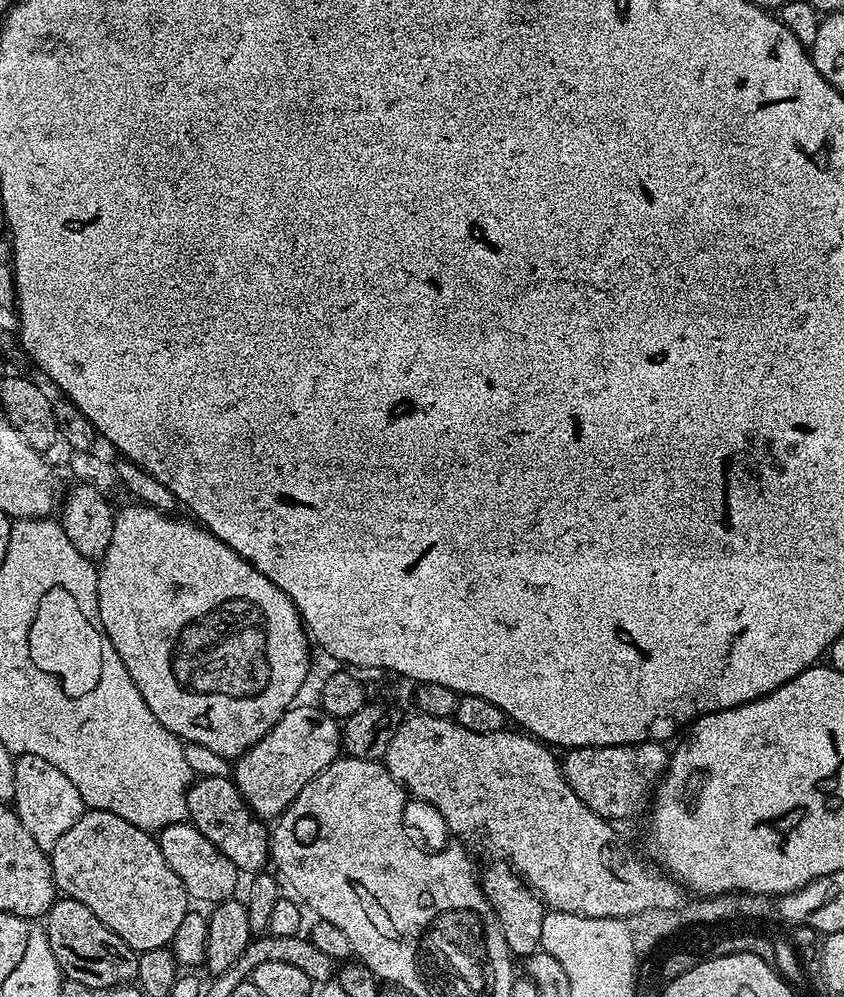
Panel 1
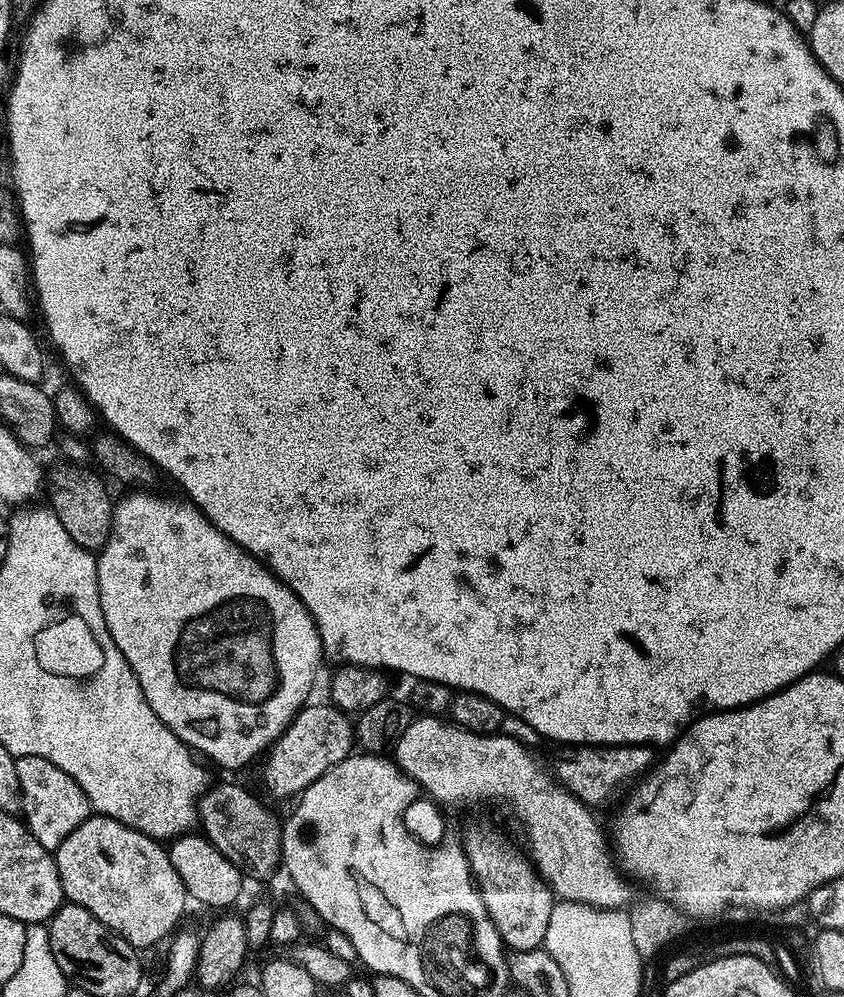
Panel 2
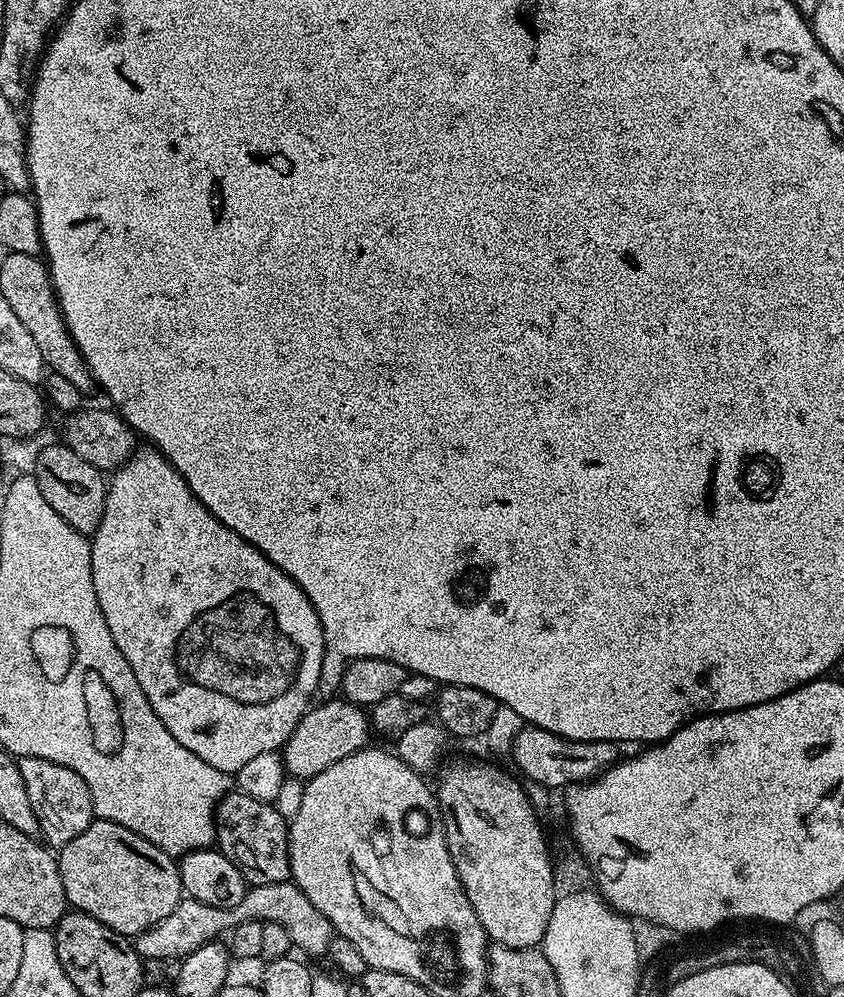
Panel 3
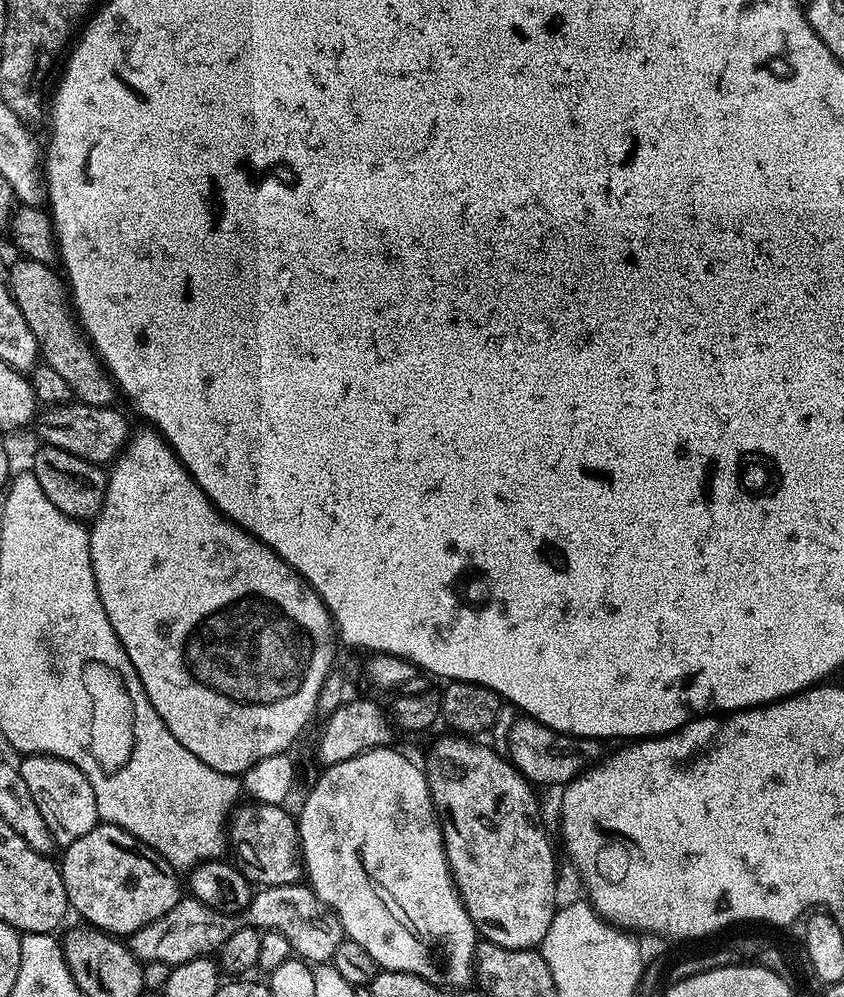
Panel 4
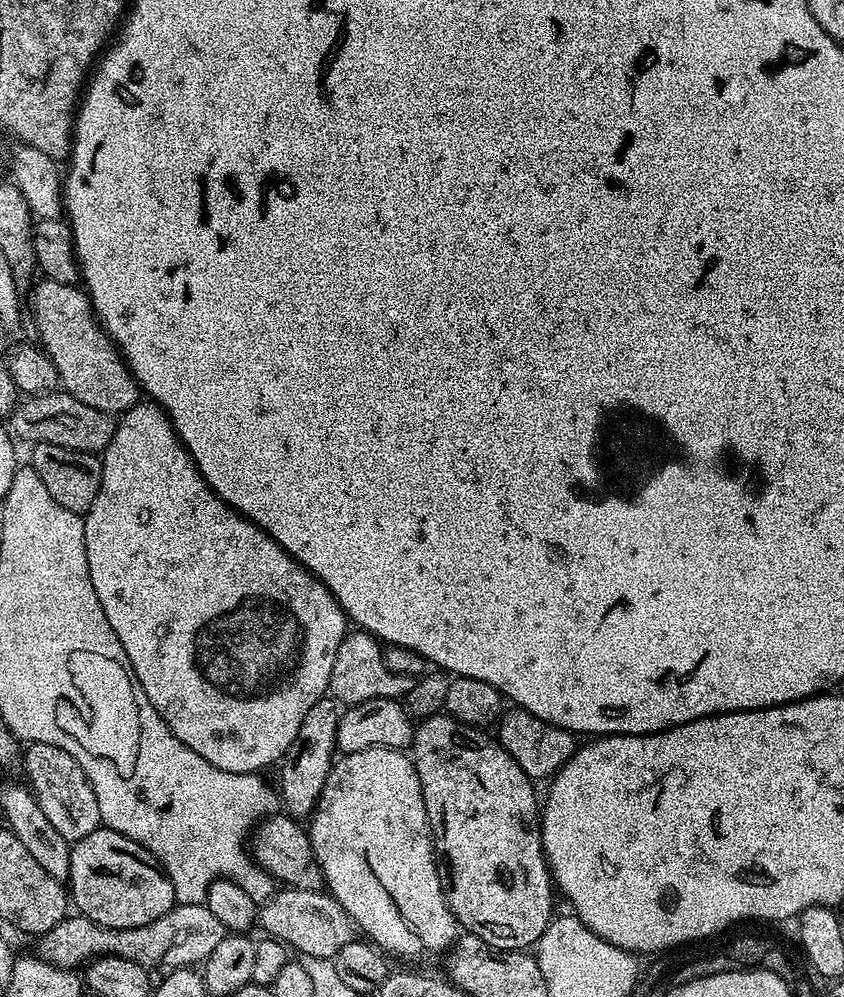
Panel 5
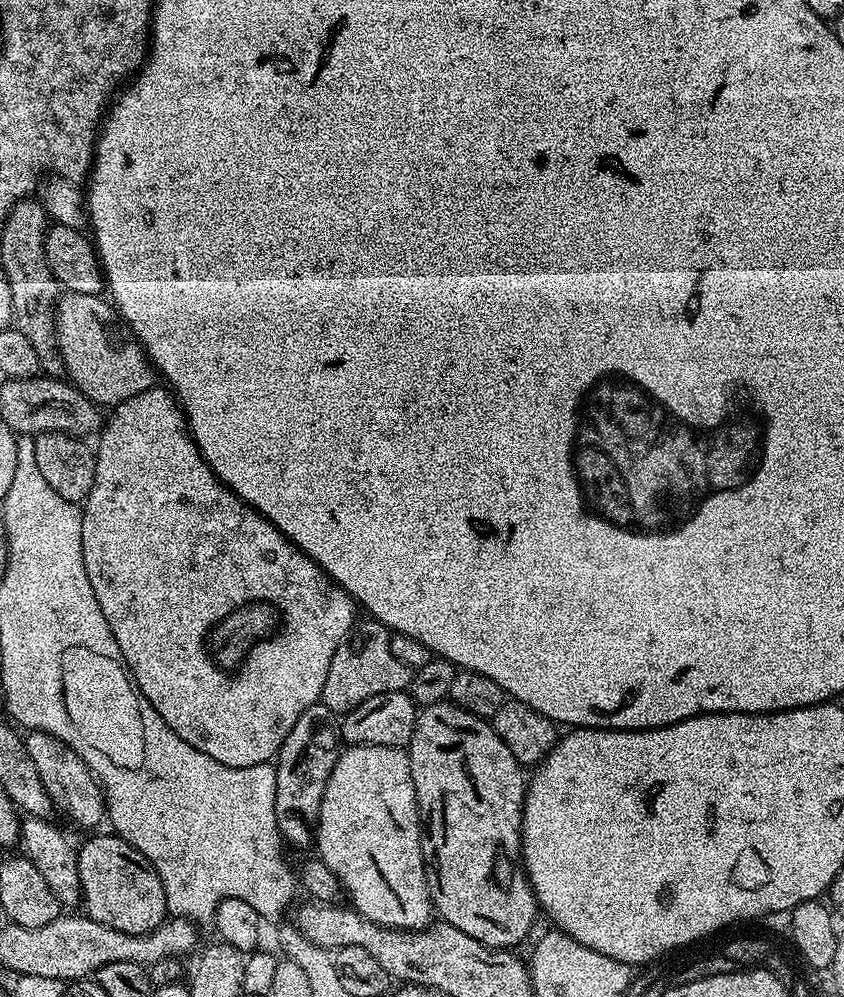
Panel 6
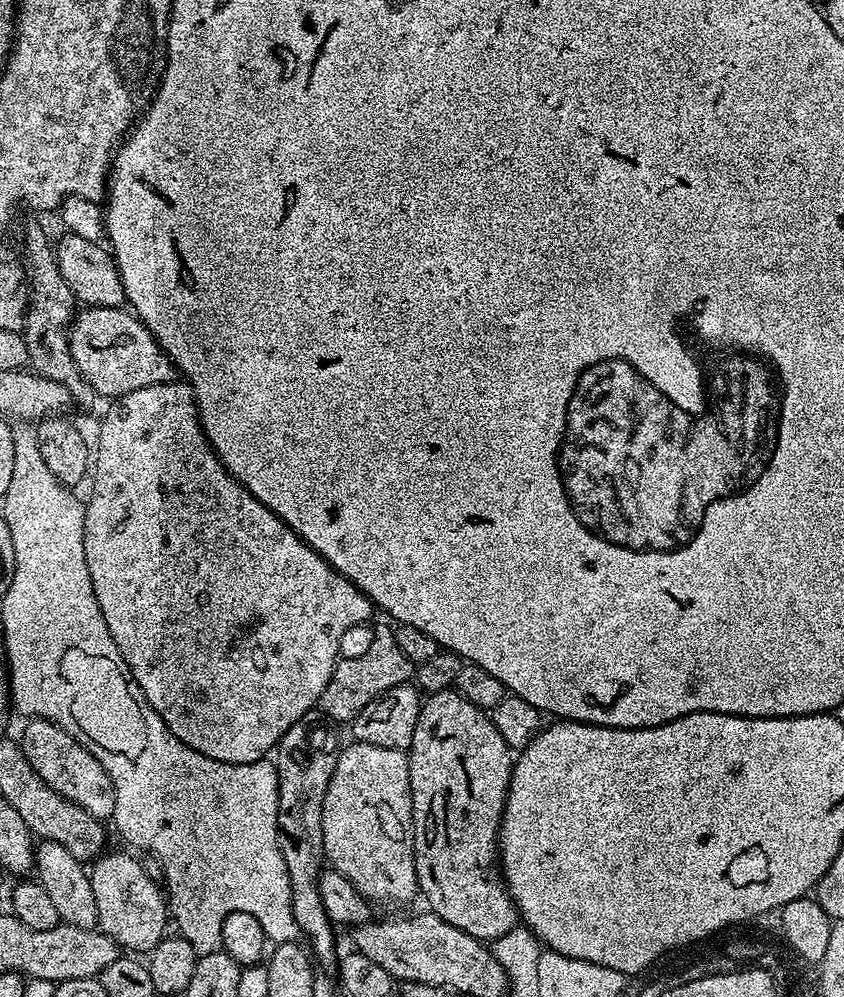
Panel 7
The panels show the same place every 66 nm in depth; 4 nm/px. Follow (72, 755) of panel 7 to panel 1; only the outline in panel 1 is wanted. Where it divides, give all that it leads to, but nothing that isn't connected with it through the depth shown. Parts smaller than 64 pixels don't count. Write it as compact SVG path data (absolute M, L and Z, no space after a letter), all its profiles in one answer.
M22 754L16 756L15 761L14 811L22 826L30 830L30 838L38 842L43 852L51 853L54 842L58 842L58 838L62 838L86 811L82 794L78 794L78 786L74 786L58 766L46 762L46 758L38 758L38 754Z

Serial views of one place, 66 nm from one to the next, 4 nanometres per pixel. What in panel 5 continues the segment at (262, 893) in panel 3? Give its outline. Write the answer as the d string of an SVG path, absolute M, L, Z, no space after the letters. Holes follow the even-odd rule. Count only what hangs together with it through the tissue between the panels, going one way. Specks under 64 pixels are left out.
M281 887L269 900L258 908L258 924L264 927L269 937L288 945L293 953L331 960L354 938L352 919L342 906L327 891L302 890ZM207 903L177 904L166 914L162 914L162 918L154 918L154 922L146 922L146 926L133 928L111 928L85 916L69 914L53 929L38 936L38 952L54 966L69 970L79 969L98 956L126 958L149 970L171 970L203 965L225 934L222 922L218 922L218 918L210 914Z

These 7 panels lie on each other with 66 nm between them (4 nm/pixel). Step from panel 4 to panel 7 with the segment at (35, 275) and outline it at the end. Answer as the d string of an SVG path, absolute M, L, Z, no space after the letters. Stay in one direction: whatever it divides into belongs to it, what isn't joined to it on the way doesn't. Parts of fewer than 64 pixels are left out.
M127 307L90 308L77 311L72 329L68 331L70 352L84 381L96 391L97 397L125 396L142 386L171 384L178 373L174 362L158 346L154 334Z

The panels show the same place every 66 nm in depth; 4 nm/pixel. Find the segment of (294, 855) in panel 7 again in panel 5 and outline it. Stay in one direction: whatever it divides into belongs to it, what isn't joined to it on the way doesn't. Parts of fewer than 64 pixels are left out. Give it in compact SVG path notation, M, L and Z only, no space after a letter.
M325 694L318 702L310 706L309 713L302 720L298 735L294 738L290 750L287 751L278 768L280 771L278 792L283 809L287 813L310 814L316 807L316 800L321 796L322 786L325 785L329 770L334 763L332 752L335 753L337 749L337 724L341 715L338 702L331 695Z

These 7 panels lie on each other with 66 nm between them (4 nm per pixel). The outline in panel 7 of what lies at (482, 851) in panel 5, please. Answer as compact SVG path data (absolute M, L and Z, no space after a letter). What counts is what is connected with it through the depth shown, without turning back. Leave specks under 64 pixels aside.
M449 690L433 692L421 703L418 726L414 726L414 742L406 751L410 770L410 794L412 795L412 845L416 859L416 882L419 895L428 899L427 907L435 916L450 922L450 926L458 926L458 930L470 934L475 940L491 942L502 938L502 934L506 934L518 924L518 909L508 893L501 869L498 867L500 821L504 818L508 789L512 787L513 749L509 748L507 742L503 740L502 734L494 726L491 715L485 709L474 706L474 702L467 700L461 692Z

